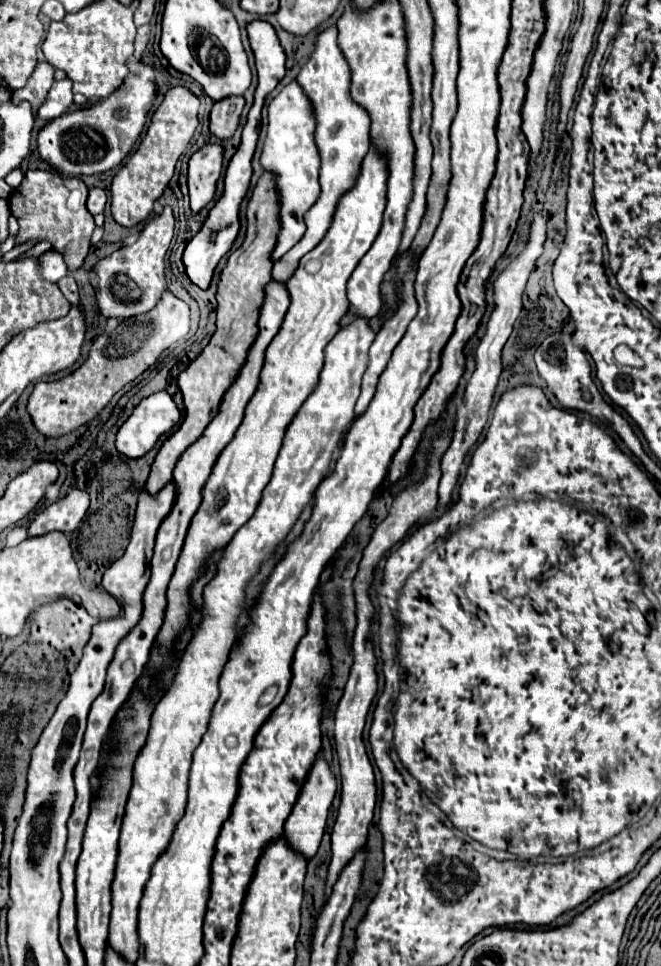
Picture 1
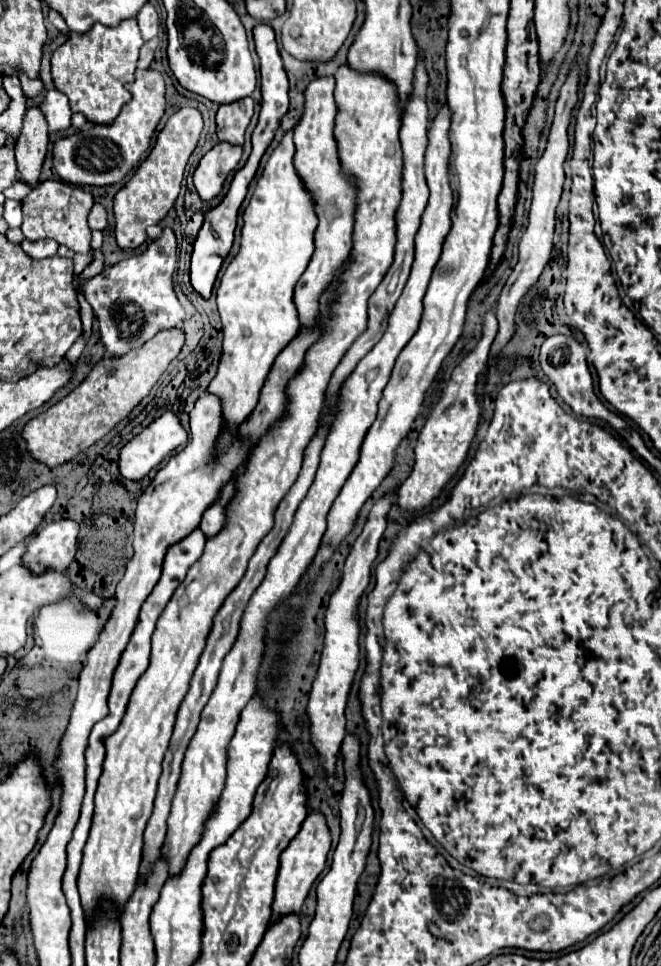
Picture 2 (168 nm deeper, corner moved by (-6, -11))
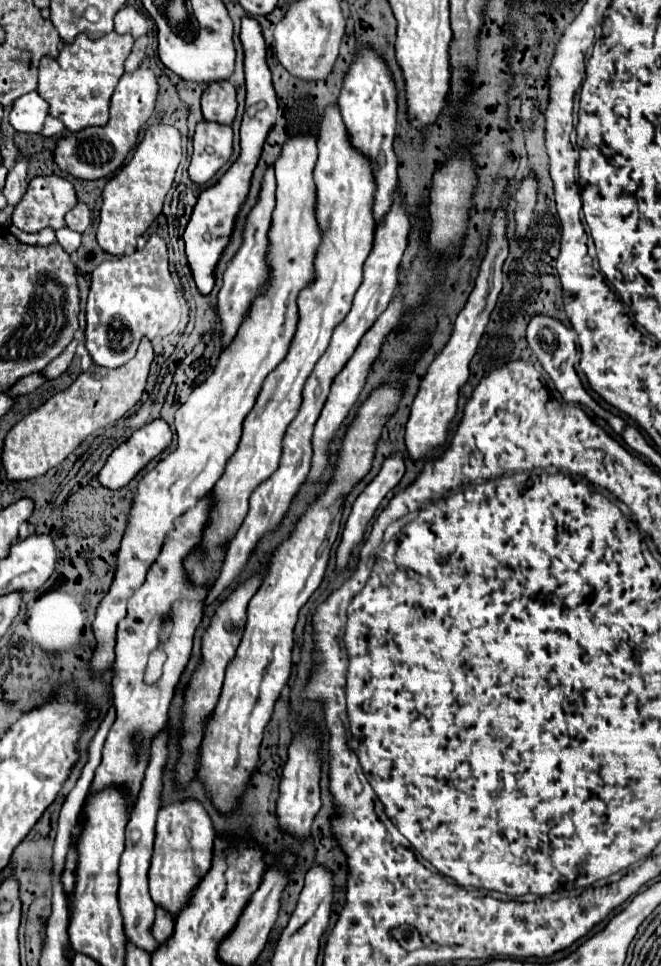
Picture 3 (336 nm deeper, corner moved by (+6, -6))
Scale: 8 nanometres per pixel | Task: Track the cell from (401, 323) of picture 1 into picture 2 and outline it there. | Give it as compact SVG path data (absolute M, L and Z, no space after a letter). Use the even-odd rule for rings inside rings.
M442 106L430 132L428 132L428 148L424 154L424 174L426 174L426 182L430 188L430 200L428 200L426 212L422 216L422 226L416 234L416 258L412 264L408 284L406 284L402 296L398 298L396 308L392 310L392 314L388 318L388 328L386 328L384 336L358 362L354 372L342 384L338 412L336 412L336 418L334 418L330 432L326 436L326 444L324 444L324 450L320 454L320 466L318 466L316 478L314 478L306 498L302 500L302 504L298 506L298 510L294 514L294 524L290 526L286 538L282 540L276 556L270 560L264 582L252 594L252 598L244 610L238 640L224 658L218 686L212 692L208 704L204 706L198 730L196 730L196 734L186 750L186 756L182 762L182 776L180 776L178 790L176 790L176 796L172 802L172 812L168 816L168 832L164 838L164 846L160 848L160 856L168 864L168 878L174 878L182 872L188 854L202 840L206 818L210 818L216 812L216 802L220 800L220 794L224 790L228 742L232 740L232 734L236 732L236 722L240 718L242 708L254 696L256 672L258 672L262 652L264 652L266 616L272 610L276 610L282 600L288 598L288 594L298 584L300 576L306 572L308 564L316 556L320 540L322 540L324 530L326 530L326 514L358 462L362 440L364 440L368 428L372 426L372 422L376 420L378 402L382 398L384 386L388 384L390 372L394 368L394 360L398 358L400 350L406 346L406 342L418 330L420 316L422 316L422 298L426 294L430 274L440 258L442 242L450 230L450 210L454 204L454 192L452 192L450 180L448 180L448 156L450 156L450 144L448 144L450 116L448 114L450 114L448 106Z

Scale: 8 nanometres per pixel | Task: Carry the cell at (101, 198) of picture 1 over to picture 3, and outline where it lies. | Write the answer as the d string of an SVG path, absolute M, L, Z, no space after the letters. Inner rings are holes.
M78 203L72 211L66 213L66 225L70 229L74 229L74 231L84 233L86 227L90 225L90 217L92 217L92 213L90 213L88 205L86 203Z

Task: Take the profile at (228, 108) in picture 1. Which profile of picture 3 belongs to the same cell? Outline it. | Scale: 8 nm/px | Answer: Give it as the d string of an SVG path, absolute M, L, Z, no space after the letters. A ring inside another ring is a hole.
M230 81L208 85L208 89L202 95L202 113L206 121L220 123L220 125L232 125L236 117L236 109L238 109L236 89Z

